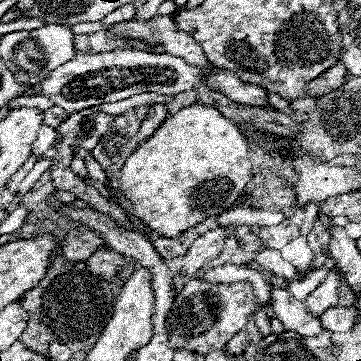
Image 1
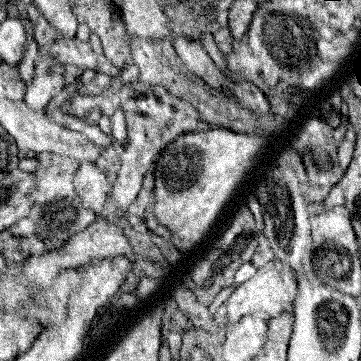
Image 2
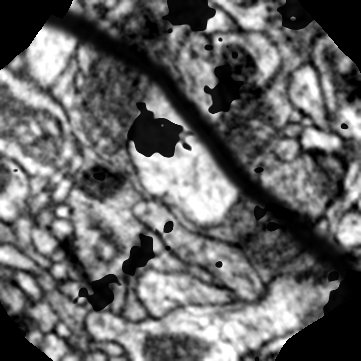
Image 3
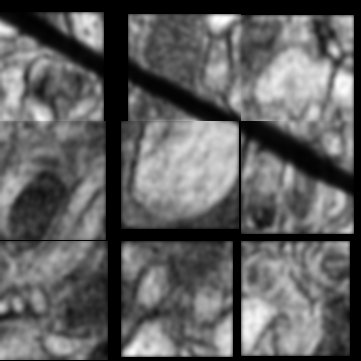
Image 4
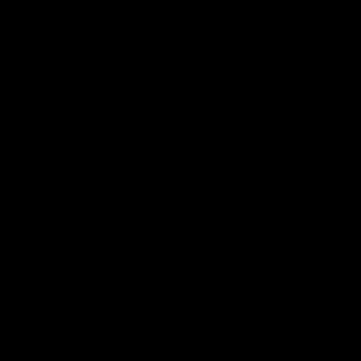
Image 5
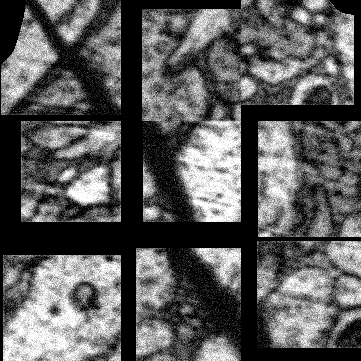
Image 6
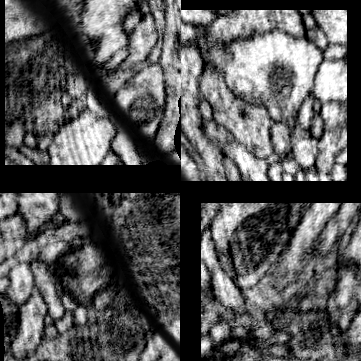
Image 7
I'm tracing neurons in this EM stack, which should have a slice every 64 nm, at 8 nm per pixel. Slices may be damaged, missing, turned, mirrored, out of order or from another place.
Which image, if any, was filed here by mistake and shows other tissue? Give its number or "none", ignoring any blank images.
6

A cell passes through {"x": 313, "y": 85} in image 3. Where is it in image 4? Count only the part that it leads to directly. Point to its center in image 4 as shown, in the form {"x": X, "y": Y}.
{"x": 8, "y": 113}

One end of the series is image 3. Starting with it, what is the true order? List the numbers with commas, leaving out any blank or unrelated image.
3, 7, 4, 1, 2

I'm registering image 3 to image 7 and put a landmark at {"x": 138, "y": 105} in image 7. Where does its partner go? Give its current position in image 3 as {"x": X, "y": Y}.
{"x": 1, "y": 187}

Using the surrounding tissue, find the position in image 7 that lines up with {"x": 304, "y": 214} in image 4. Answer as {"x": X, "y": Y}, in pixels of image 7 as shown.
{"x": 114, "y": 52}

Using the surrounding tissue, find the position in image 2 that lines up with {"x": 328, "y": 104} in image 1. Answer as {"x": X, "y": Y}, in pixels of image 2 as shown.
{"x": 217, "y": 29}

